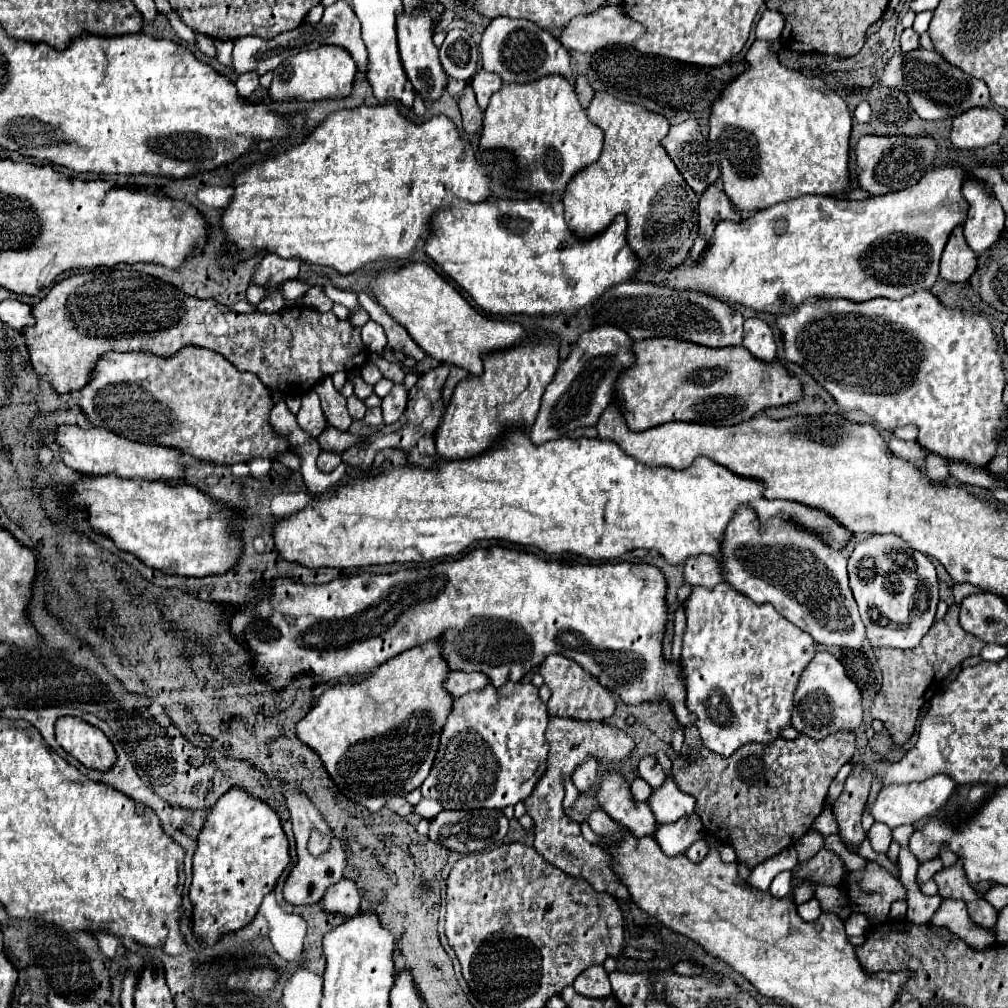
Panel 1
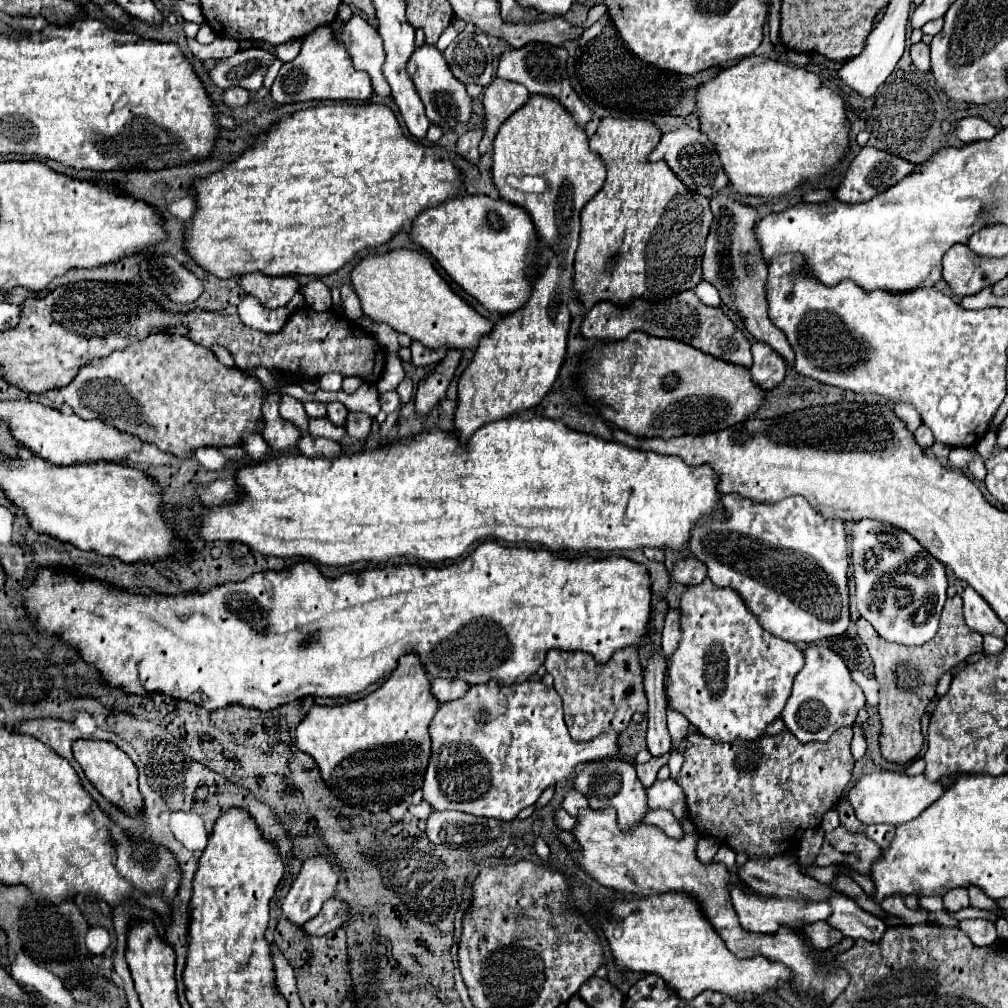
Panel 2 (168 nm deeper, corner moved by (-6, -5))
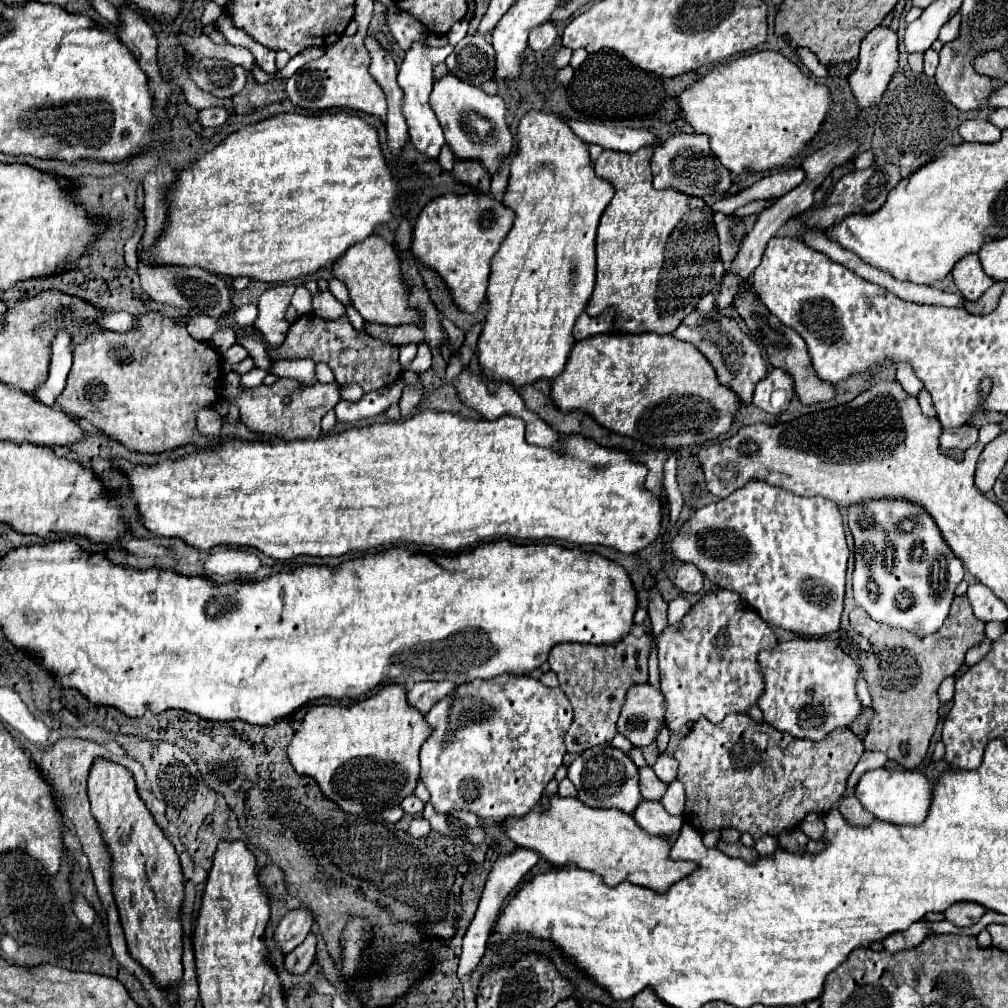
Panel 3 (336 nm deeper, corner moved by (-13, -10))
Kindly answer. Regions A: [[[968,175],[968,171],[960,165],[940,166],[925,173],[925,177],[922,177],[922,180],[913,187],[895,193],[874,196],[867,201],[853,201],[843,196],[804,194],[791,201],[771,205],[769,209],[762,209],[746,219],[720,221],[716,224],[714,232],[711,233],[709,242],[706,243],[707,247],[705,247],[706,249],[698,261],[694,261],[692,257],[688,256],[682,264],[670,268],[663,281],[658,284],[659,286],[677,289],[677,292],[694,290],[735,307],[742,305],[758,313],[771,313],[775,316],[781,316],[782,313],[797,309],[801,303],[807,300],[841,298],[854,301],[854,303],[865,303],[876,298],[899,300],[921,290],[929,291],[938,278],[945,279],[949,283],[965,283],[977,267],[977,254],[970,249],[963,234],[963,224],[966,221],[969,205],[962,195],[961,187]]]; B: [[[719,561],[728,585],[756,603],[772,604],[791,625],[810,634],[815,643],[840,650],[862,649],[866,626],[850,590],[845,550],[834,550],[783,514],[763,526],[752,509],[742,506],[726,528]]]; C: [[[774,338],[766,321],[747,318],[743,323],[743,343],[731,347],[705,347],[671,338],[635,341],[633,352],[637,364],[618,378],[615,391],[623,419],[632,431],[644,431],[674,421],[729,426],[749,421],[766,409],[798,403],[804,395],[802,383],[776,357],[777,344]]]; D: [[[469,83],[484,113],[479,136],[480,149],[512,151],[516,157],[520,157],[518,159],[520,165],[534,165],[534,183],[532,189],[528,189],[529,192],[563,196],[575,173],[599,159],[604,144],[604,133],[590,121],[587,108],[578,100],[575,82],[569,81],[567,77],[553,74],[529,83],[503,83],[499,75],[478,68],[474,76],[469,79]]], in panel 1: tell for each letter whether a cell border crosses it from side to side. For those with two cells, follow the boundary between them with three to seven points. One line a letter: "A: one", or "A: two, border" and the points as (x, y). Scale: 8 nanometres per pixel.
A: two, border (962, 225), (958, 224), (948, 235), (938, 263), (939, 277)
B: one
C: two, border (743, 344), (756, 359), (768, 361), (774, 357), (776, 358)
D: two, border (503, 83), (489, 98), (488, 104), (483, 110)

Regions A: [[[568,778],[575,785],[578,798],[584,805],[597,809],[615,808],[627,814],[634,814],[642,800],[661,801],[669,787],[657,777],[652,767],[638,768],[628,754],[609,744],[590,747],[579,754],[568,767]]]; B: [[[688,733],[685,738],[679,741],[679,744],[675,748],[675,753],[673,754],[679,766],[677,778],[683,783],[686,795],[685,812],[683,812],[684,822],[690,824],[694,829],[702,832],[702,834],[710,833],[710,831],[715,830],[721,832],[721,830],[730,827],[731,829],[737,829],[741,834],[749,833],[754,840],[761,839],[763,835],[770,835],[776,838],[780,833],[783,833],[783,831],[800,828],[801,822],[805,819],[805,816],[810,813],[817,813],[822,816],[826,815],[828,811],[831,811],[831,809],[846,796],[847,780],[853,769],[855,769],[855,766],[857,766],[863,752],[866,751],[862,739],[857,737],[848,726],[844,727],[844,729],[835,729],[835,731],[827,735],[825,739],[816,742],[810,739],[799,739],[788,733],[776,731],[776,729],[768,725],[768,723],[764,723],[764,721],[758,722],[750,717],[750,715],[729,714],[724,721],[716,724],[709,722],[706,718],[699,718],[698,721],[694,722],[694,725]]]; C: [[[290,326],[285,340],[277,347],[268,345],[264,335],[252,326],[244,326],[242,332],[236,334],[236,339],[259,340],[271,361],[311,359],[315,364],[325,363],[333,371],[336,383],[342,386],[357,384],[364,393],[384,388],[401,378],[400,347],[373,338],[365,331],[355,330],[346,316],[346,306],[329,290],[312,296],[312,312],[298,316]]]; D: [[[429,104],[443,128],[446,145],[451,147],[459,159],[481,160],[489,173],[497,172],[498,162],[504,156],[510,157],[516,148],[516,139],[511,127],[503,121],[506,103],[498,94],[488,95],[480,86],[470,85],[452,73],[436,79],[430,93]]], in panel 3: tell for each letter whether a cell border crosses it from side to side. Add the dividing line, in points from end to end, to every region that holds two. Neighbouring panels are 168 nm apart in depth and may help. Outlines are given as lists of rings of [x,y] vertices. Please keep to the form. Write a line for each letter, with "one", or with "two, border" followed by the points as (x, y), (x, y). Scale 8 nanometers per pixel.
A: two, border (639, 768), (637, 773), (639, 790), (643, 799)
B: one
C: two, border (311, 312), (327, 320), (345, 316)
D: one

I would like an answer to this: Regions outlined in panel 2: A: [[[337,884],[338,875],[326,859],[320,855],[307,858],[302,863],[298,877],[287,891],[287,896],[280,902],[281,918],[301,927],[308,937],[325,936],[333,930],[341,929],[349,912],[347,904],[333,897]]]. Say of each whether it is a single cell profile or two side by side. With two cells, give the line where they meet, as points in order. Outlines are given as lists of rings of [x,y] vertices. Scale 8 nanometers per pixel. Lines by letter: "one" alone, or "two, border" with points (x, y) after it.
A: two, border (333, 897), (330, 897), (315, 915), (300, 926)

